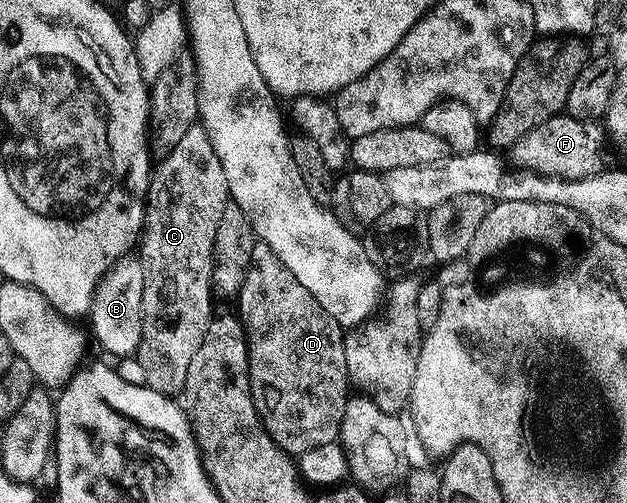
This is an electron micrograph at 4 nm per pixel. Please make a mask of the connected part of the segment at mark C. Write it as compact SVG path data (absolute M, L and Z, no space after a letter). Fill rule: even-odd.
M201 124L192 125L172 148L169 155L153 167L150 189L146 192L146 215L140 235L140 257L144 268L144 300L142 301L142 335L138 345L137 360L144 368L146 385L151 390L167 396L181 395L192 356L196 356L212 317L212 268L216 228L220 216L224 216L226 203L231 201L226 167L220 164L220 156L208 140L208 132Z

